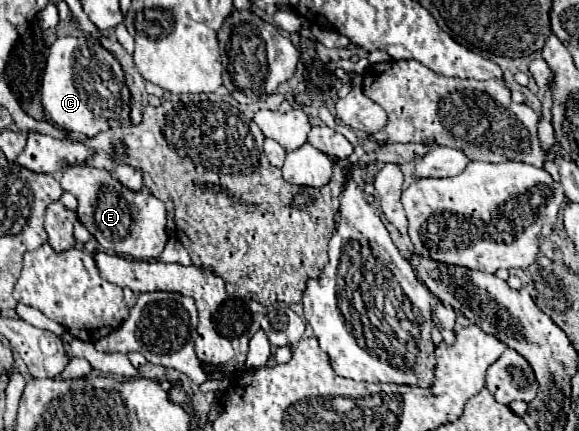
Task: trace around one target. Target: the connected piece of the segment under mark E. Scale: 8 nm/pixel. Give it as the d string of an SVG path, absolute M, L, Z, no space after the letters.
M84 164L70 166L62 180L62 188L78 198L78 220L98 240L108 254L130 256L134 260L158 258L168 242L164 202L152 194L126 190L106 170L96 170Z

